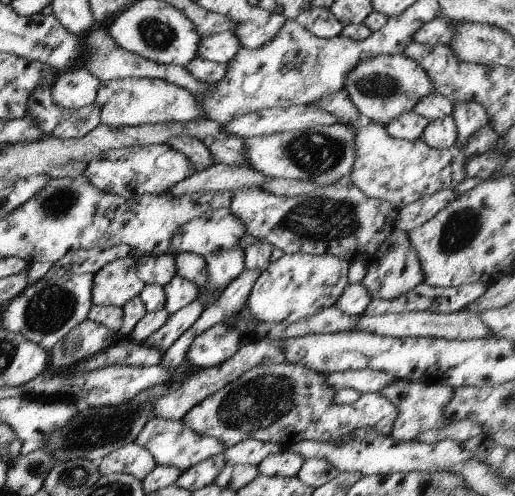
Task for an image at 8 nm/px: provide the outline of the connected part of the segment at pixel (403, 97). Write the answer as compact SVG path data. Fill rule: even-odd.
M403 54L380 55L363 60L350 71L343 88L362 120L380 126L386 126L400 115L410 112L420 99L435 92L424 69Z

